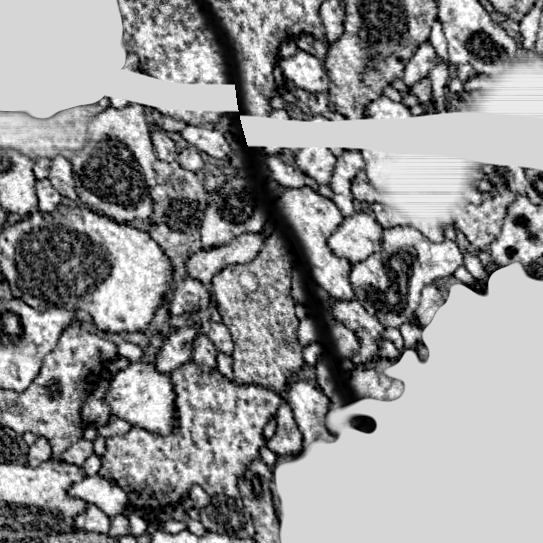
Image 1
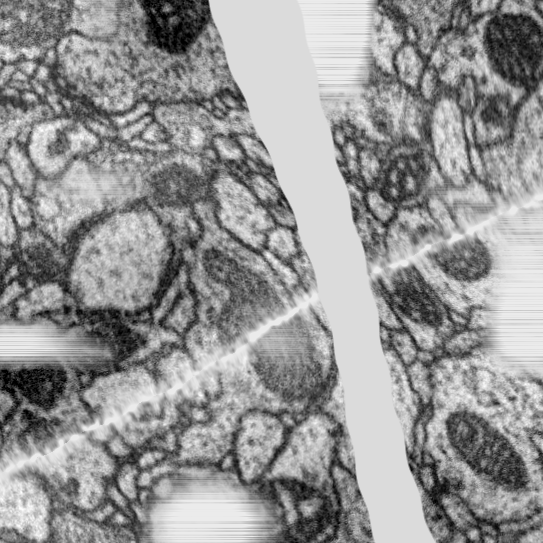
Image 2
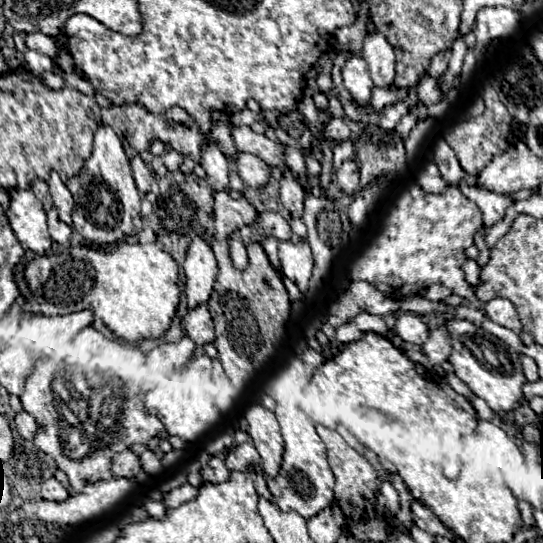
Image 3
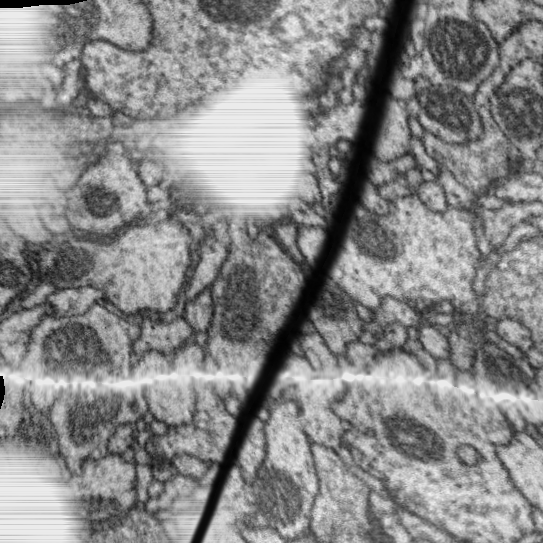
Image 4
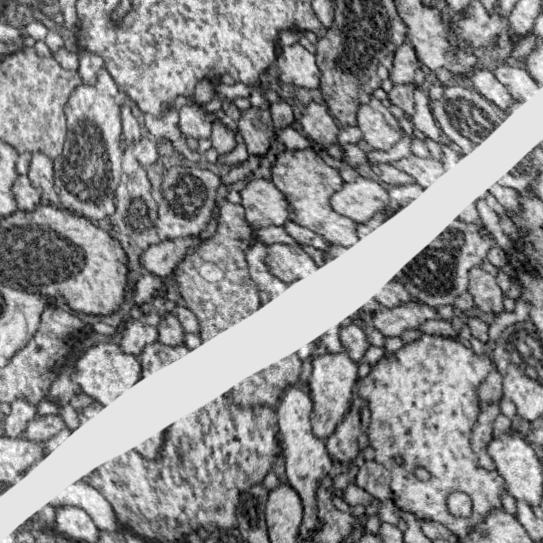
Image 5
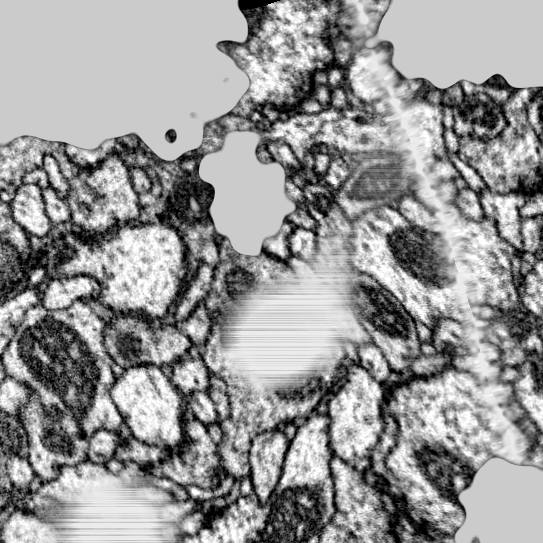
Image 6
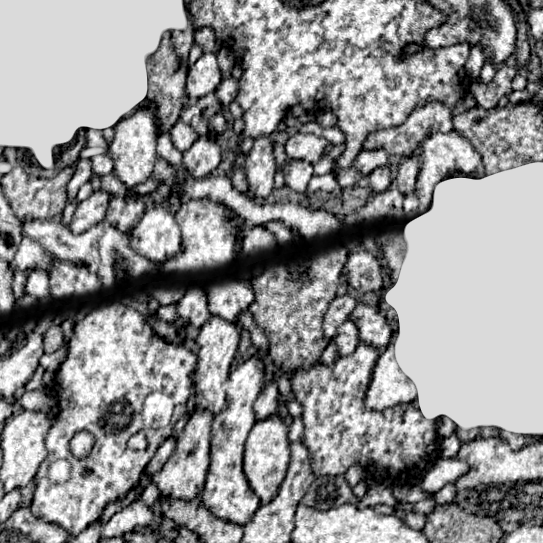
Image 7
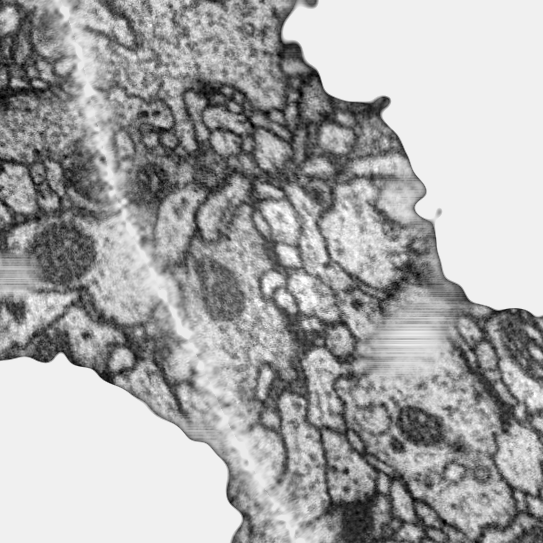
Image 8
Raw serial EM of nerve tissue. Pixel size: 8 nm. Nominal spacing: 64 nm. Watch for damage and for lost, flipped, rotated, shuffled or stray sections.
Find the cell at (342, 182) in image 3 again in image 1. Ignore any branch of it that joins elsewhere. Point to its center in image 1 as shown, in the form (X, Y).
(315, 159)

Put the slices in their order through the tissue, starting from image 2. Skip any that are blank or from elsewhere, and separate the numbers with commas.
2, 6, 4, 3, 8, 7, 1, 5

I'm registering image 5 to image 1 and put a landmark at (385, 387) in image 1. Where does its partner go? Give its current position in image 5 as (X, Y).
(439, 364)

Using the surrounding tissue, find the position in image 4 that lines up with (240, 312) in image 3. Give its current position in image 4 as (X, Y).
(242, 291)

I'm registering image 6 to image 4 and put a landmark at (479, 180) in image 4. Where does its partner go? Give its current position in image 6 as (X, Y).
(510, 187)

